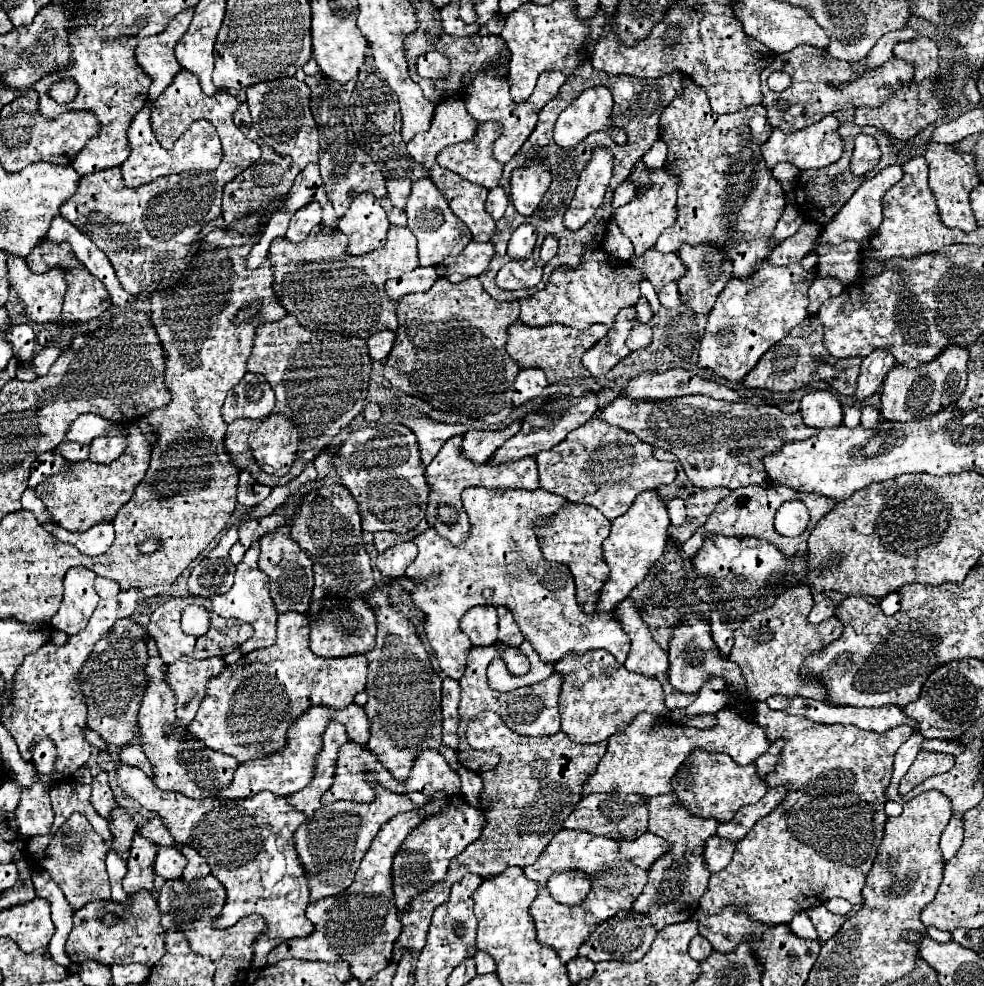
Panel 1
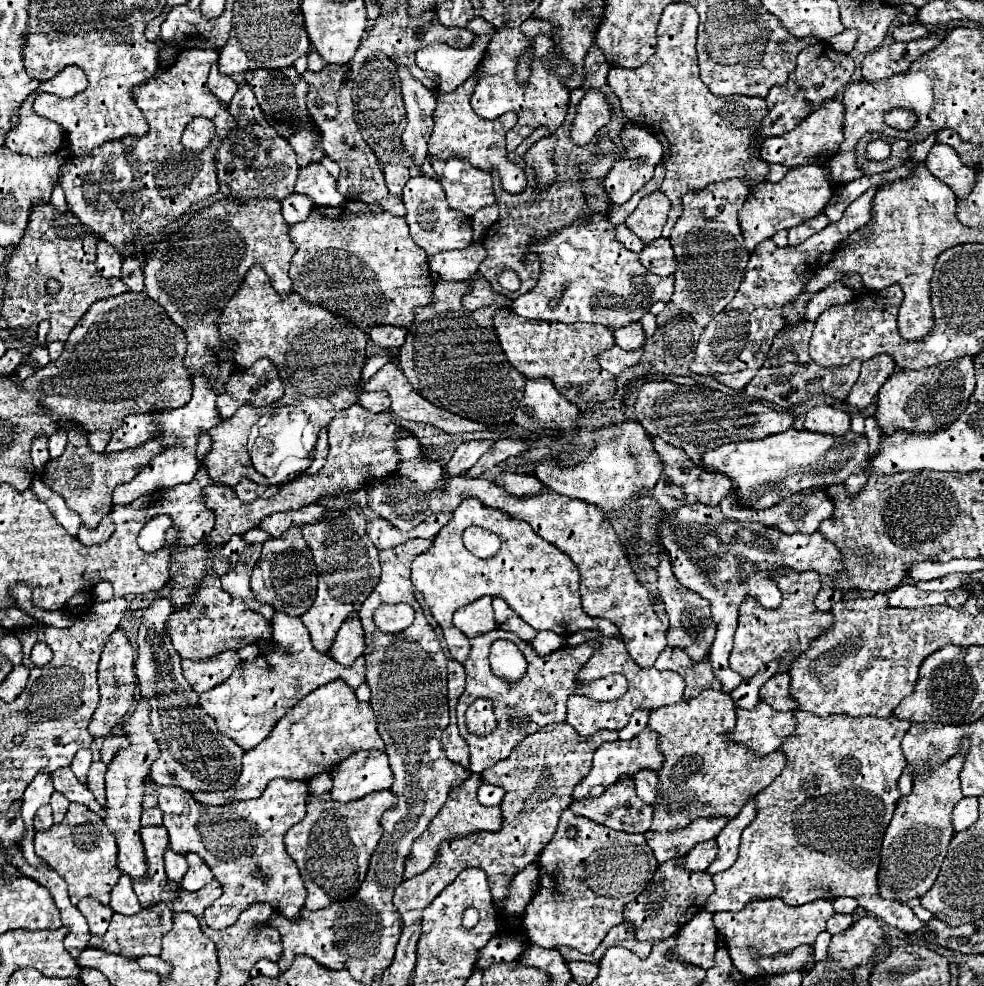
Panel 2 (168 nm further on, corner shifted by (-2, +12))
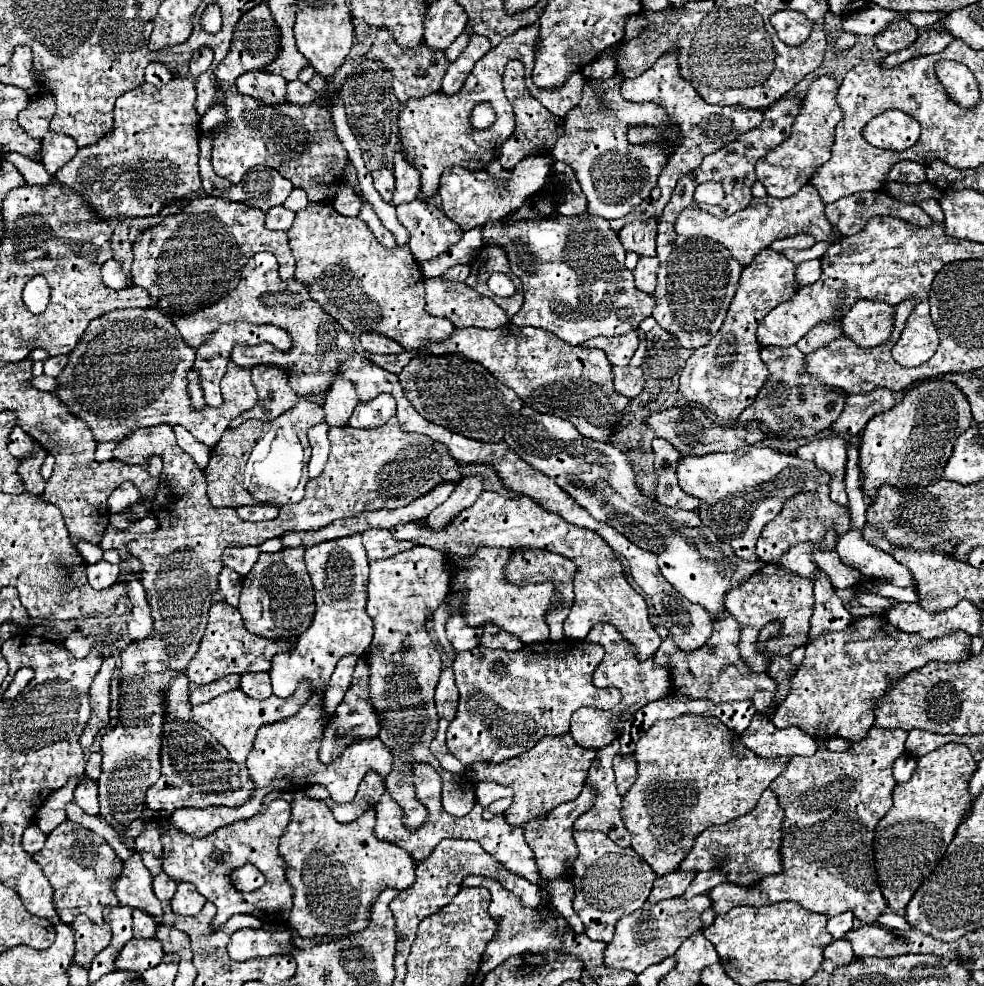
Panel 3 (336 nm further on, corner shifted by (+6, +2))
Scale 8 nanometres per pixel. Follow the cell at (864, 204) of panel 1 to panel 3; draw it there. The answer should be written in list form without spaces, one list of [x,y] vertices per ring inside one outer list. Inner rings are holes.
[[[761,250],[755,260],[743,268],[735,298],[727,310],[725,322],[717,336],[707,344],[707,348],[695,350],[679,378],[679,392],[687,402],[705,406],[721,422],[733,422],[739,414],[755,402],[761,386],[769,378],[769,370],[759,358],[761,346],[757,344],[755,332],[757,324],[779,304],[787,302],[795,294],[795,264],[771,250]]]

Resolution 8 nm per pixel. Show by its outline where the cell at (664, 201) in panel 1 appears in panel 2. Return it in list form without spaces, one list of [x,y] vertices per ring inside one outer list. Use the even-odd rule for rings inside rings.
[[[653,192],[645,198],[641,198],[639,206],[627,216],[625,224],[641,238],[641,242],[649,244],[655,238],[661,236],[661,230],[667,222],[671,202],[663,192]]]

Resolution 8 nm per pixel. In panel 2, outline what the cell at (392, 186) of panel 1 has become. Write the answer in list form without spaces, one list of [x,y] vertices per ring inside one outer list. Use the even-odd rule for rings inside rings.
[[[385,164],[383,166],[383,174],[385,174],[385,182],[387,182],[389,192],[397,194],[397,196],[403,192],[405,182],[411,178],[409,168],[405,168],[401,164]]]

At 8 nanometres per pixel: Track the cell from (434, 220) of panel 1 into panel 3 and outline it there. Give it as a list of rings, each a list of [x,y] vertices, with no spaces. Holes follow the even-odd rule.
[[[419,198],[397,206],[397,218],[409,230],[409,248],[417,262],[447,252],[463,236],[455,222]]]

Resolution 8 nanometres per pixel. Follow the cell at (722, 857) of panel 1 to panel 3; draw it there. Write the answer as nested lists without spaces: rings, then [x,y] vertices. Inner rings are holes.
[[[675,872],[675,874],[669,874],[669,878],[657,878],[655,884],[653,884],[653,890],[647,898],[649,904],[657,904],[661,900],[667,900],[667,898],[679,898],[683,896],[683,892],[687,890],[687,886],[691,884],[695,872]]]

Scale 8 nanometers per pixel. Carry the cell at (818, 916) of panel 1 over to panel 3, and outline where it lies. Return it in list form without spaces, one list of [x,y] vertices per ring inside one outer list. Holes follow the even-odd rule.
[[[835,940],[831,946],[827,946],[825,958],[829,958],[837,966],[847,966],[847,964],[851,964],[855,960],[851,944],[847,940]]]

